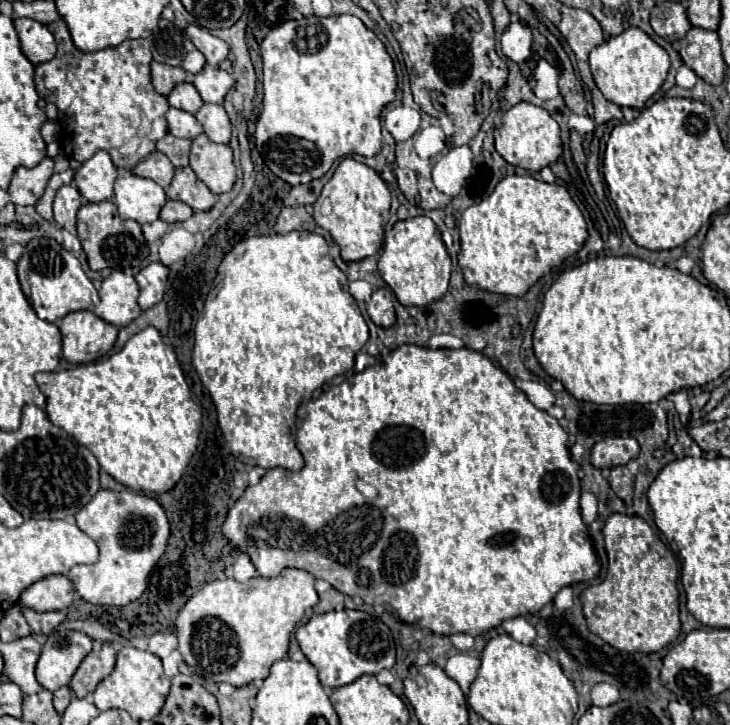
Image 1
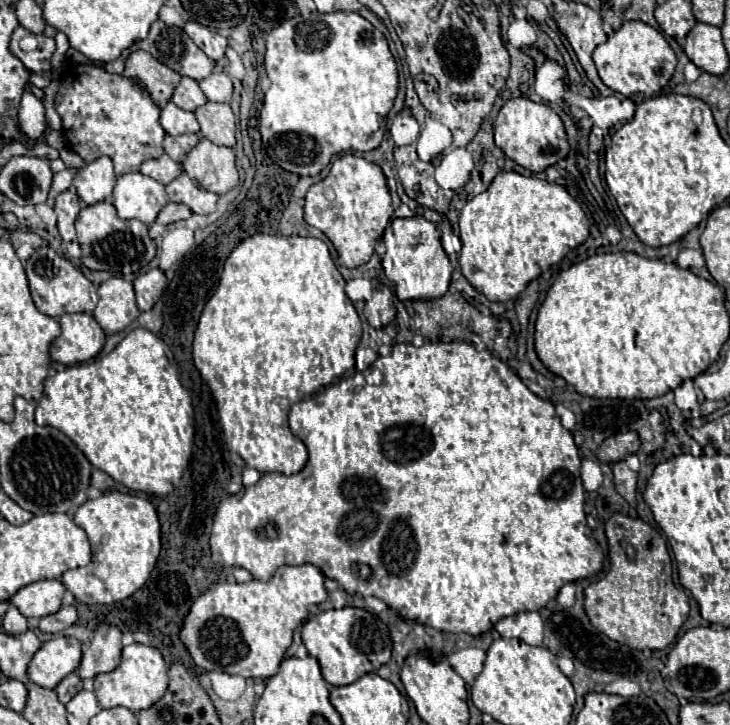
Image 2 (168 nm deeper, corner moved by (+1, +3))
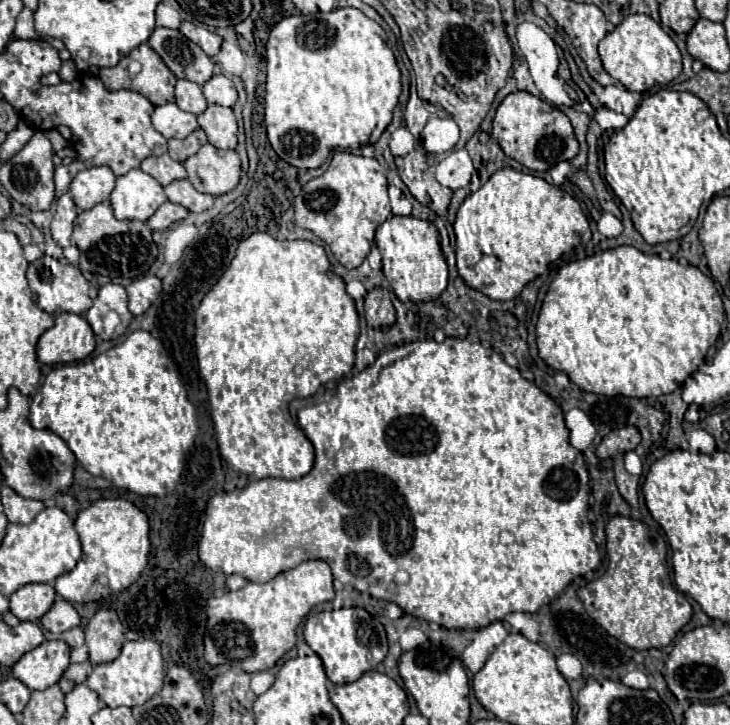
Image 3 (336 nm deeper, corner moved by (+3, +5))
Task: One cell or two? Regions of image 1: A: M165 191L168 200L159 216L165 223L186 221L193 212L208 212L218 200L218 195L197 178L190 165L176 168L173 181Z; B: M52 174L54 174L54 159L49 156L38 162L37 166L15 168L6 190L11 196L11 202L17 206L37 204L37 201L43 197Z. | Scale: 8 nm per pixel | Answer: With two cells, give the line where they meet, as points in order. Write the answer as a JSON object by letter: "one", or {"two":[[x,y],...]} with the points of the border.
{"A":{"two":[[168,199],[183,201],[194,211]]},"B":"one"}

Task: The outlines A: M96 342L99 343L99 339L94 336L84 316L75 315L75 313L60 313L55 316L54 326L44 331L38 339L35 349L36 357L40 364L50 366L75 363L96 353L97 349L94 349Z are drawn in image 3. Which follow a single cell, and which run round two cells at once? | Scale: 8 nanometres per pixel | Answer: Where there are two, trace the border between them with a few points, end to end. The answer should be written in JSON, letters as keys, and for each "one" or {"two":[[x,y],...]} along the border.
{"A":"one"}

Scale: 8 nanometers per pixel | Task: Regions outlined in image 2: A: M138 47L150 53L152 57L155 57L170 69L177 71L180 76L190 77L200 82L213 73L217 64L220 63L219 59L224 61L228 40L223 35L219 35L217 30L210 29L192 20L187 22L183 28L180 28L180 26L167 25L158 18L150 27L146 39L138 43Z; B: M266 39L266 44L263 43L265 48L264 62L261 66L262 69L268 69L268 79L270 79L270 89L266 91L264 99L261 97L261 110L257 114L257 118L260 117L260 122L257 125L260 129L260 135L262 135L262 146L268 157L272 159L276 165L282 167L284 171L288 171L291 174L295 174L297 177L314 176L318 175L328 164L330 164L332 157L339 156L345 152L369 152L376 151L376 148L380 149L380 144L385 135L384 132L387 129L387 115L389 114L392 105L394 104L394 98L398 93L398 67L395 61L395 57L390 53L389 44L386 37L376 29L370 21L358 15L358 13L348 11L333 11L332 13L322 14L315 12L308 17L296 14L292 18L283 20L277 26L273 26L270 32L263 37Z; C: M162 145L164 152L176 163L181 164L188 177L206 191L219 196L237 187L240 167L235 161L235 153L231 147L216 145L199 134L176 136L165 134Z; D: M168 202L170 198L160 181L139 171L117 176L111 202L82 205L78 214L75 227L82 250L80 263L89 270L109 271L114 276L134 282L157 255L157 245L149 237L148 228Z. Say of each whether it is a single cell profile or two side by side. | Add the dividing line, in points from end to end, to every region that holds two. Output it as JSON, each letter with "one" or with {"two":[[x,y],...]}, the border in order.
{"A":{"two":[[183,28],[183,32],[216,64]]},"B":"one","C":{"two":[[200,137],[189,151],[181,164]]},"D":{"two":[[111,201],[116,213],[121,218],[137,218],[148,226]]}}

